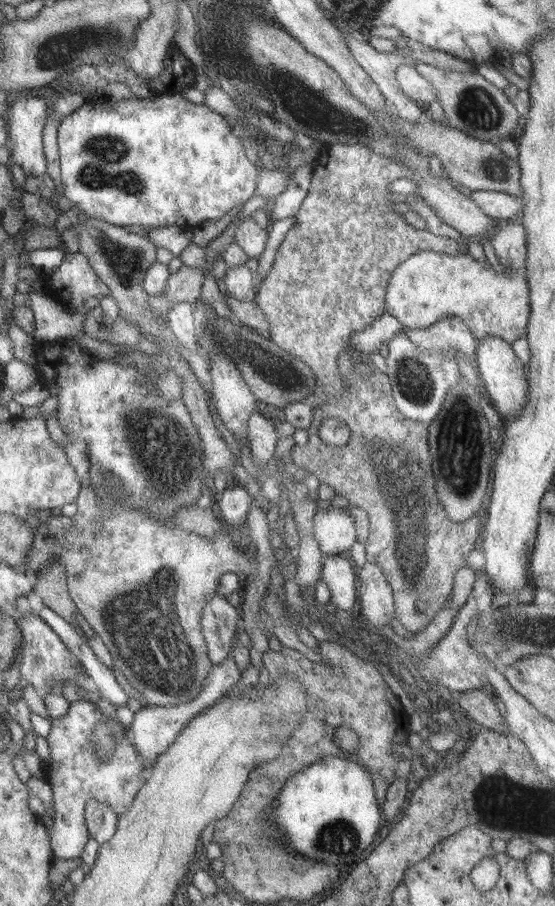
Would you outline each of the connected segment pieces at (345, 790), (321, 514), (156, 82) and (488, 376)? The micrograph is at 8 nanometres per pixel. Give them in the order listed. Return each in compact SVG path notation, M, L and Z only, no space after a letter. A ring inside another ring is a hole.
M327 756L320 761L304 767L300 772L290 775L280 794L274 808L273 820L282 828L282 840L290 850L296 854L306 856L312 862L324 862L332 866L354 864L365 857L365 851L376 838L378 827L382 822L380 804L377 802L374 785L369 770L356 761L356 758Z
M329 507L316 512L313 533L324 556L348 554L357 541L355 519L347 508Z
M172 43L164 55L160 74L153 77L138 77L152 93L172 95L182 93L187 87L192 86L195 75L193 64Z
M487 336L479 340L473 361L480 377L481 388L490 404L502 418L502 423L520 415L528 400L528 370L514 352L511 344L497 336Z

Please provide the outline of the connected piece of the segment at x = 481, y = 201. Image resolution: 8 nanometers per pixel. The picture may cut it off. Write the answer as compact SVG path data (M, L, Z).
M472 191L470 198L498 223L513 220L516 210L523 204L521 197L505 192Z

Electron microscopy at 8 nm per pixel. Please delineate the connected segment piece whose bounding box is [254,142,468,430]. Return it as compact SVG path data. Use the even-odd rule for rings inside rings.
M359 142L324 146L315 159L308 194L295 214L294 224L286 232L273 268L254 301L265 314L272 342L307 364L315 376L315 389L309 397L302 402L290 403L278 412L280 418L296 430L308 430L315 408L330 399L342 398L343 392L347 391L347 388L343 388L339 368L342 357L349 355L349 338L354 332L362 332L385 313L387 286L395 268L421 251L450 256L468 252L466 244L459 246L452 239L436 236L423 226L411 225L403 214L391 209L393 202L388 201L388 195L392 191L387 178L390 162L390 158L376 154Z

